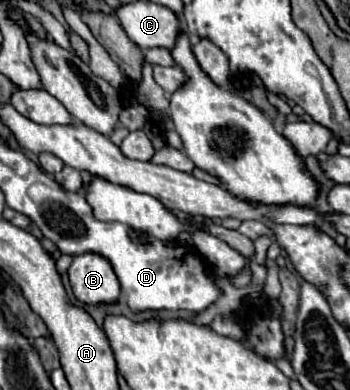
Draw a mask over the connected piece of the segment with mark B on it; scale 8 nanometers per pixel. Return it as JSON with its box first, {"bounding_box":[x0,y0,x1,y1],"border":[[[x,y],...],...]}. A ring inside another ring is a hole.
{"bounding_box":[68,252,120,304],"border":[[[94,252],[74,256],[68,268],[74,296],[84,304],[116,302],[120,296],[120,280],[112,264]]]}

